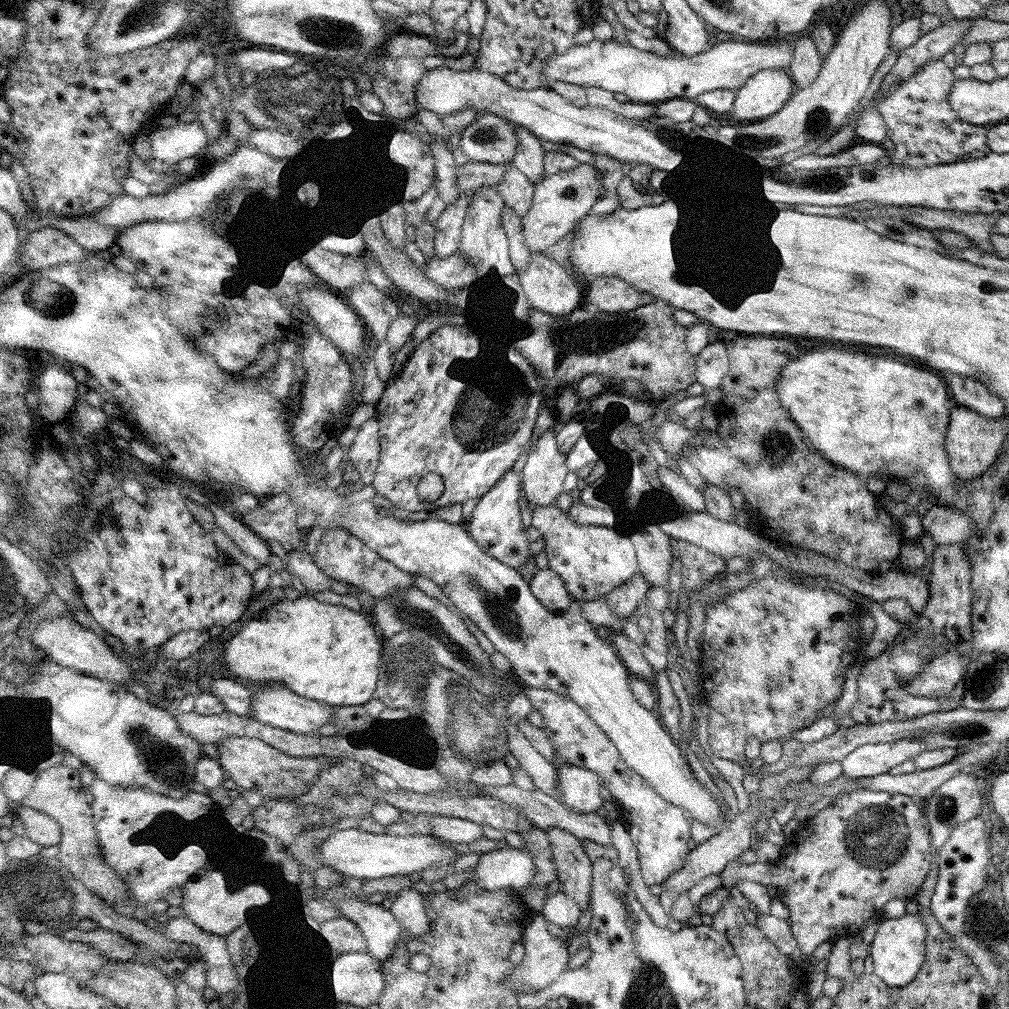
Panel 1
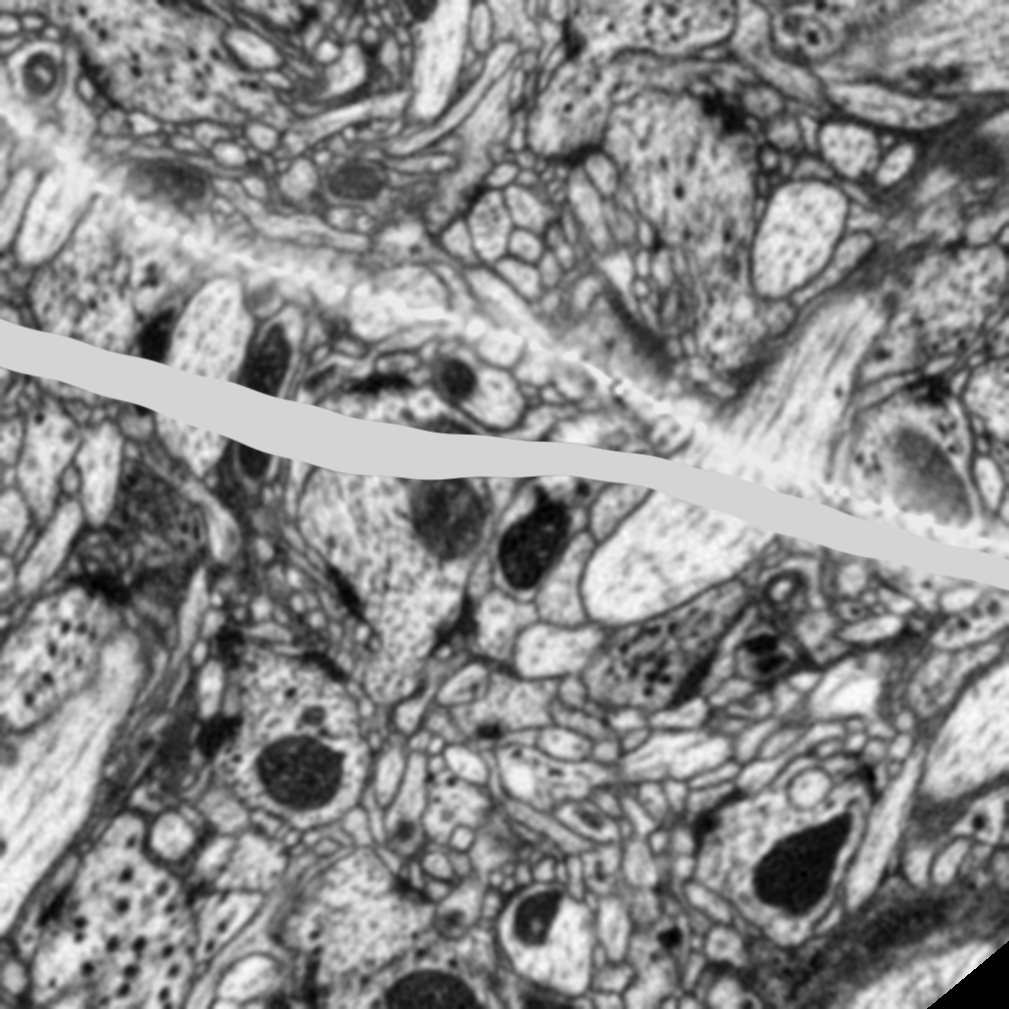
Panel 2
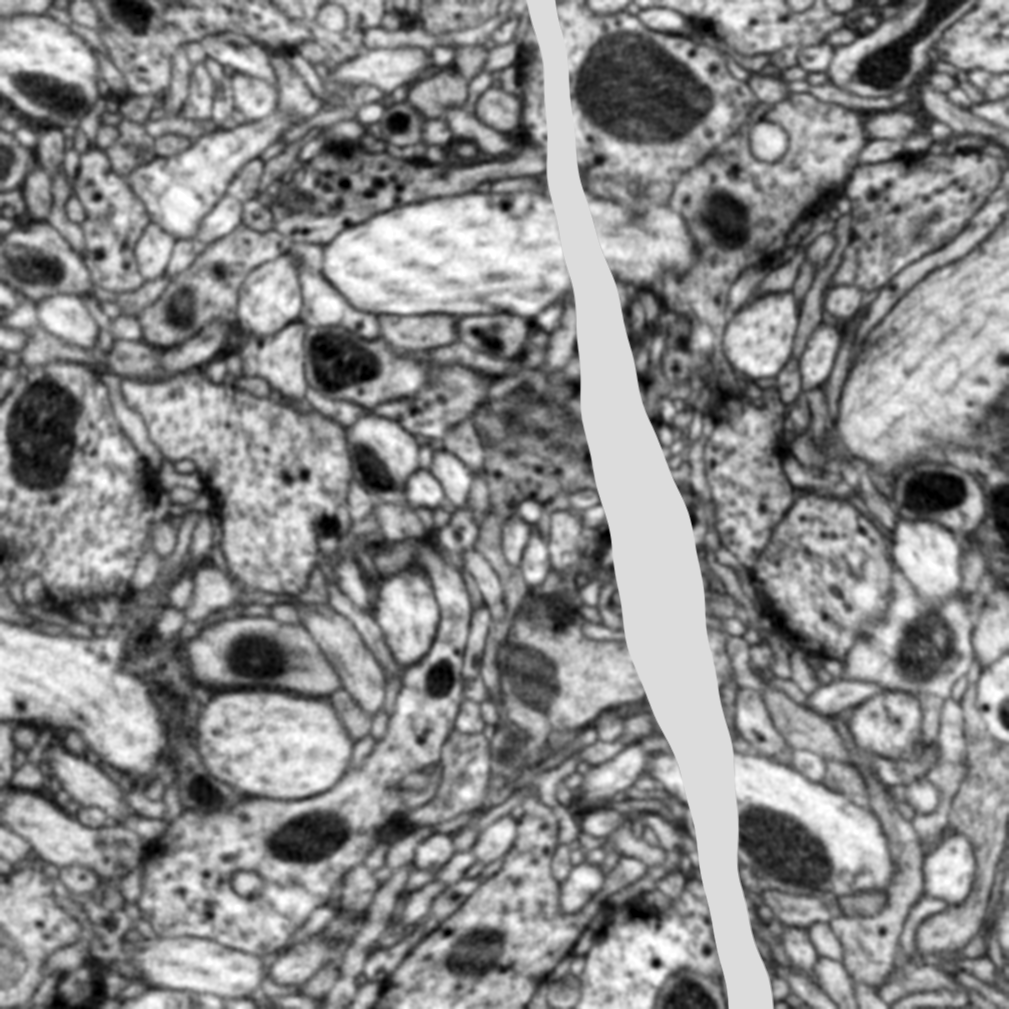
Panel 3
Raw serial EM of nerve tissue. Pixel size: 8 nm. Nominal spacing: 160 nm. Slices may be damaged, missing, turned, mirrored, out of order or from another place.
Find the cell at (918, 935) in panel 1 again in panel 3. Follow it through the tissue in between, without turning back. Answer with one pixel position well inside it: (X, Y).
(949, 870)

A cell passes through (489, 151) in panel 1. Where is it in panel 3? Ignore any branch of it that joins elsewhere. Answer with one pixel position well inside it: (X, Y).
(228, 215)

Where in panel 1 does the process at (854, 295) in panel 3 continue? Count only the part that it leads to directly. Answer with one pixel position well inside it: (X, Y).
(965, 392)

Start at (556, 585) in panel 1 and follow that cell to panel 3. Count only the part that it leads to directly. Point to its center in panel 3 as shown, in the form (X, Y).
(305, 847)

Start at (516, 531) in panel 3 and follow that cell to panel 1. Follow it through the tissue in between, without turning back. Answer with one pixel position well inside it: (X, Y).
(592, 560)

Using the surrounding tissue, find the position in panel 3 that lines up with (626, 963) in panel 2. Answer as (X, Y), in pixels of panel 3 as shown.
(105, 5)

